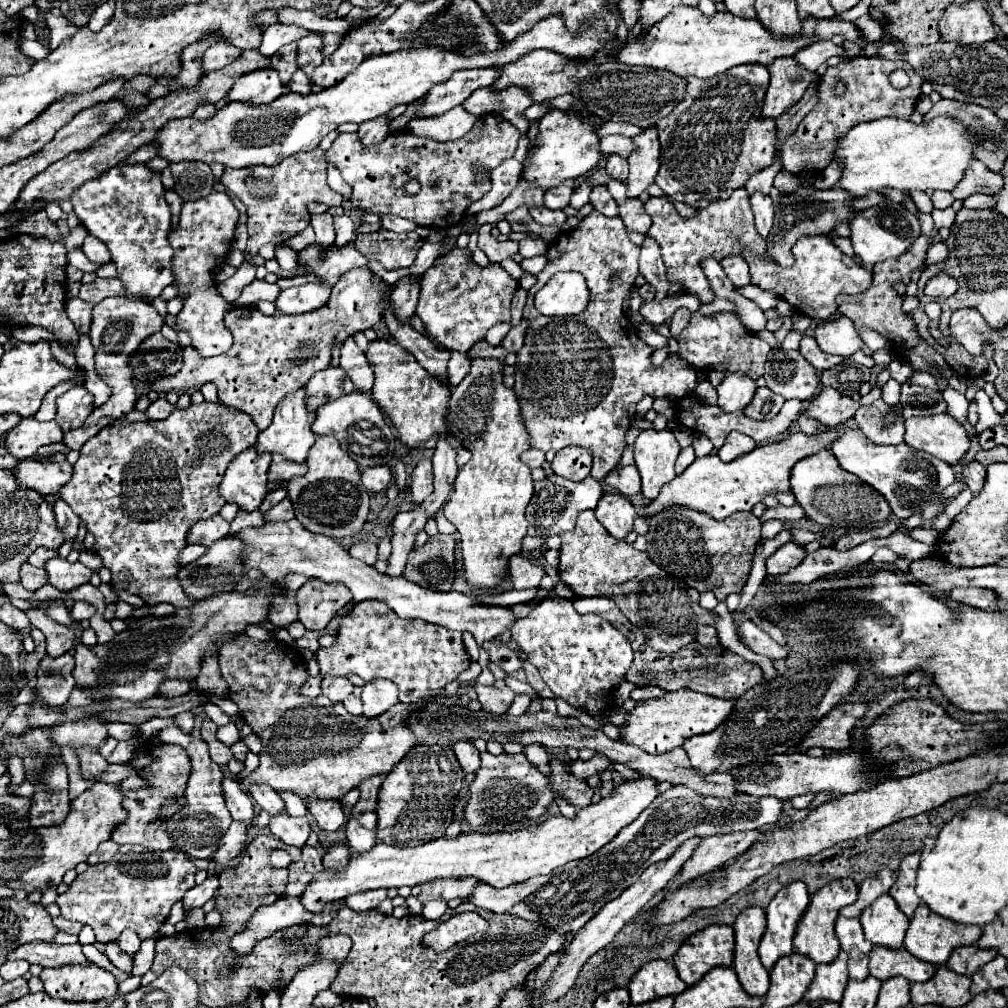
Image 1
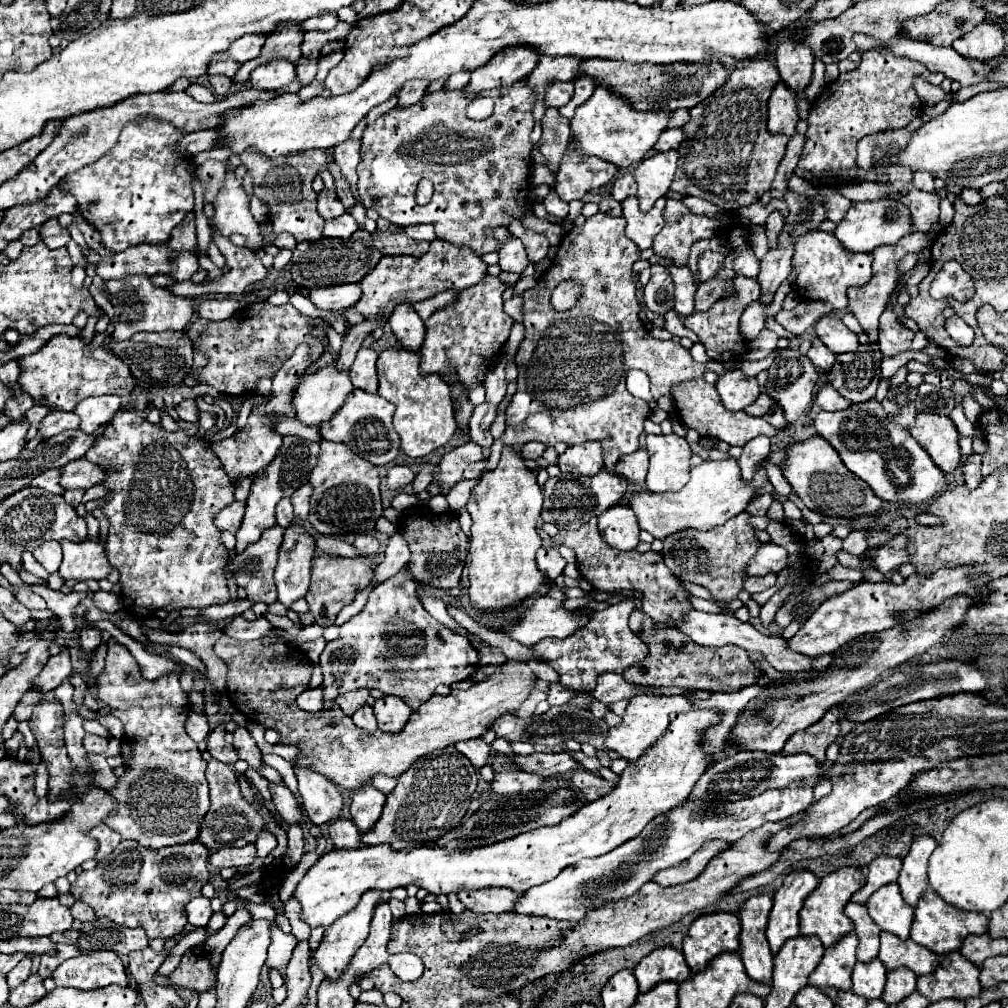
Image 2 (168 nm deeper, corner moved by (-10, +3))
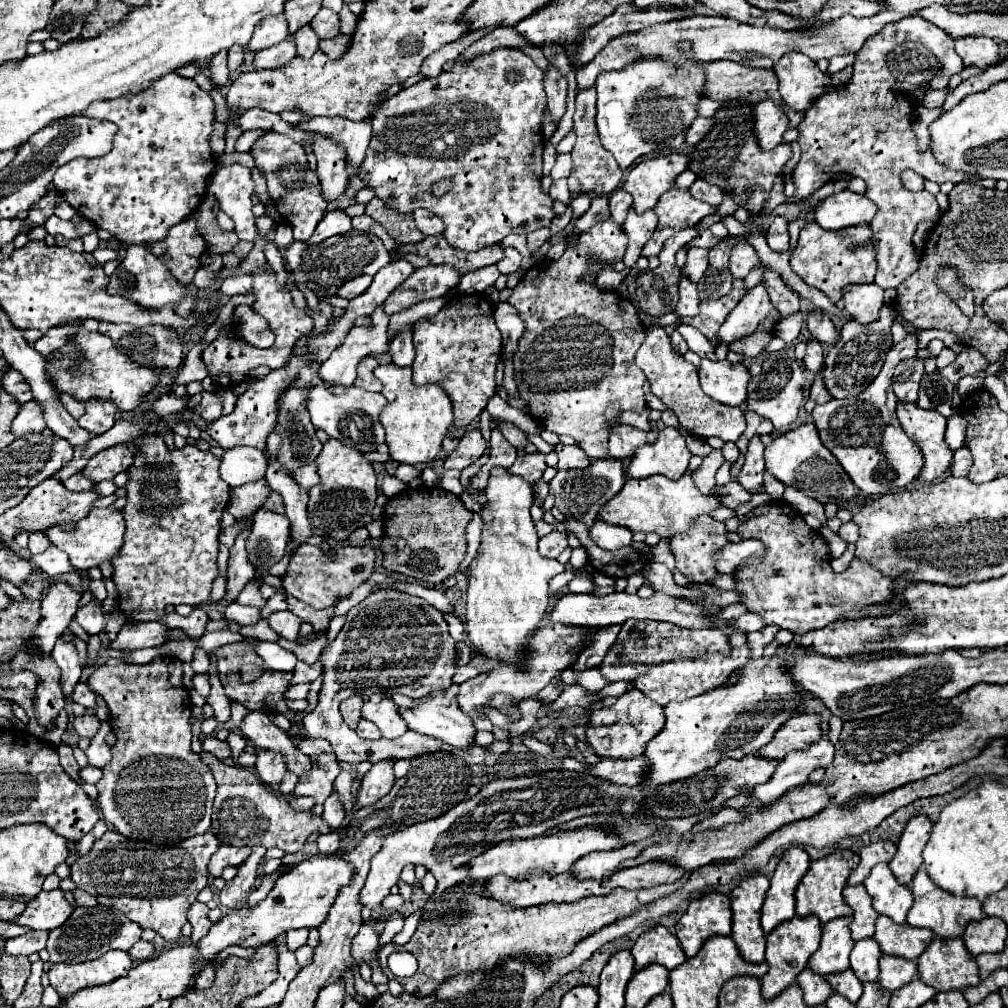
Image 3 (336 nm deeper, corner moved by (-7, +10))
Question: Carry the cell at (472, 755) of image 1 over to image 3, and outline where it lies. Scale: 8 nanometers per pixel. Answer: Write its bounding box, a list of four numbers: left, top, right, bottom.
[398,684,476,750]

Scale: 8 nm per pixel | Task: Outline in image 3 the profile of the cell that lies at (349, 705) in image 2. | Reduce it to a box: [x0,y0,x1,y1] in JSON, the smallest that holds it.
[340,694,364,730]

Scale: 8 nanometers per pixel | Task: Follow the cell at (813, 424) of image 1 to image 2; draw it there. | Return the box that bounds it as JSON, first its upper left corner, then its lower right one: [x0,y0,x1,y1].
[815,399,949,507]

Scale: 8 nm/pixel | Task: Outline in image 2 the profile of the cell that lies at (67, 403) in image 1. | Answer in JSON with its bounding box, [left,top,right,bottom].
[75,395,125,433]

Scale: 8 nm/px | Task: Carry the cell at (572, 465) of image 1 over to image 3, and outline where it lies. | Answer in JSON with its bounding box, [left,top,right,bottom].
[554,444,590,470]

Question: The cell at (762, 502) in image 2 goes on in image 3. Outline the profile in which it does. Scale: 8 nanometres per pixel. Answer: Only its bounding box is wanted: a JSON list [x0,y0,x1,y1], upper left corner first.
[712,480,752,510]

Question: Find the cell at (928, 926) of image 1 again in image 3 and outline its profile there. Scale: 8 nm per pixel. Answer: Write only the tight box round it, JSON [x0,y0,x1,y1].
[908,868,984,938]

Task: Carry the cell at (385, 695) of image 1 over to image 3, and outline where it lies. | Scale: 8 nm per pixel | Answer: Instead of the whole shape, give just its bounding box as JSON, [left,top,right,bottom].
[362,698,408,740]

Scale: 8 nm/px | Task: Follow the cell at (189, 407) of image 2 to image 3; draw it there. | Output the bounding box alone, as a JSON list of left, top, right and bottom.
[190,392,222,422]

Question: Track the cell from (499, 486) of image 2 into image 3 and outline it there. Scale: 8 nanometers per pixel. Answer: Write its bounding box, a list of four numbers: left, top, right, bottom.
[466,470,564,670]

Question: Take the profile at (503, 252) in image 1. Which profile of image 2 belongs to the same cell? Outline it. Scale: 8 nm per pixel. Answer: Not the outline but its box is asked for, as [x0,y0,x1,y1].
[493,225,529,275]

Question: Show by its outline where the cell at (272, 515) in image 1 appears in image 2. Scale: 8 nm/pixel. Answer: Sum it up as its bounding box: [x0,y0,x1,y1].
[291,485,311,521]

